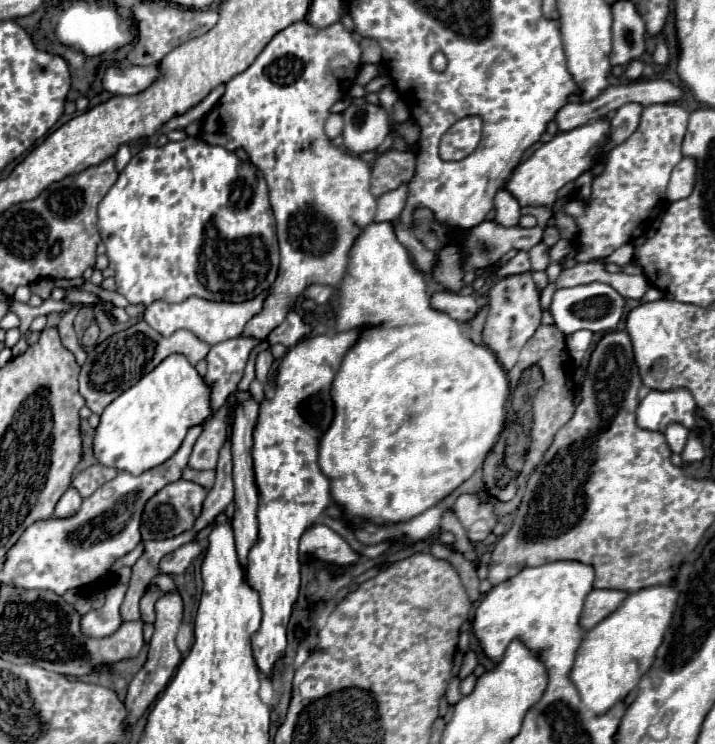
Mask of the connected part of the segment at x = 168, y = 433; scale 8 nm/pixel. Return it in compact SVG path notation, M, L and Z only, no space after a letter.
M168 355L134 387L116 397L100 415L100 425L94 435L96 459L106 467L140 475L170 459L182 445L188 429L202 425L210 415L210 383L206 383L184 355Z

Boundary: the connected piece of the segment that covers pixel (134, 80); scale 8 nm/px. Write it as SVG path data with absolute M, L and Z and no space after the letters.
M160 63L148 67L110 67L102 79L104 89L114 95L136 95L146 91L160 75Z

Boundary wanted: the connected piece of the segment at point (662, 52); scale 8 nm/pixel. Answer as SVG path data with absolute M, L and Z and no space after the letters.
M662 39L662 41L658 43L652 59L654 59L654 63L658 63L658 65L668 65L668 61L670 61L670 51L668 51L666 39Z

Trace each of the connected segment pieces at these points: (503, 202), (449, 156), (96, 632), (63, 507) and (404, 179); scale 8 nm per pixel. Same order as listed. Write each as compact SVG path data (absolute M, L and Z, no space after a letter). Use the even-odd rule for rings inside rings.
M500 189L494 197L494 209L496 209L496 223L502 227L514 227L520 219L520 205L518 201L506 191Z
M464 117L456 121L440 141L440 159L460 161L468 157L480 143L482 137L482 119Z
M114 583L106 591L106 603L100 609L92 609L82 617L82 631L90 637L112 635L122 625L120 603L124 599L124 593L126 593L126 585Z
M70 487L58 501L56 509L54 509L54 517L56 519L64 519L66 515L74 515L74 511L78 511L78 507L82 505L82 497L78 495L78 491L74 487Z
M386 151L372 167L372 193L376 197L398 189L414 177L414 153L408 151Z

